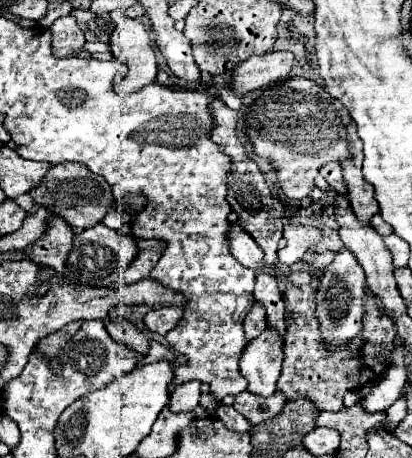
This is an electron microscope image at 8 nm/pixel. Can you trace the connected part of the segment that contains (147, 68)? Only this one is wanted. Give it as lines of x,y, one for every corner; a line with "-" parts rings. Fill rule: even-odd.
125,19
117,25
111,35
111,51
127,69
113,87
117,95
127,97
155,81
157,57
151,47
151,33
139,19

